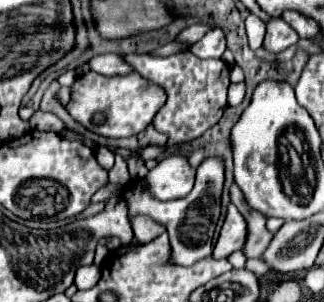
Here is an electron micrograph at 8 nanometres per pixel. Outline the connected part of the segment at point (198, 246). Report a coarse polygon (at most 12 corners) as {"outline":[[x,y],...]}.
{"outline":[[223,157],[197,167],[195,187],[159,201],[145,179],[123,187],[129,219],[147,215],[169,233],[171,259],[213,253]]}

